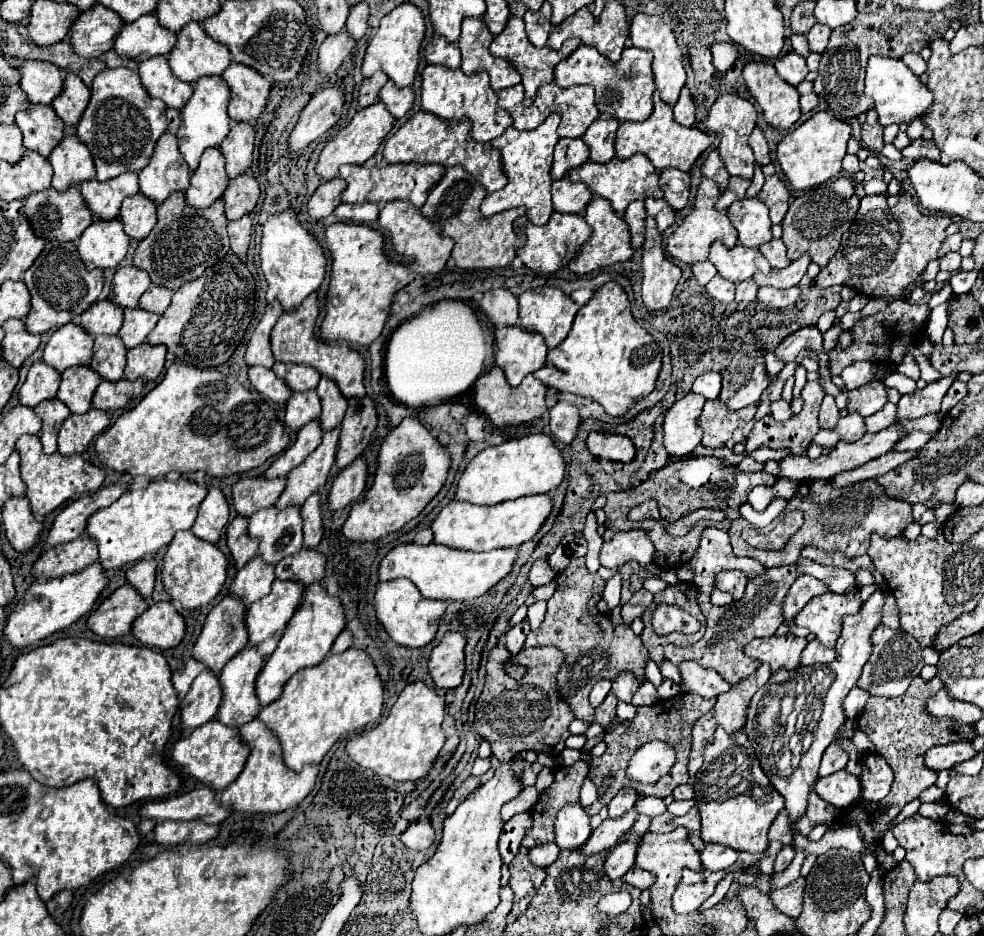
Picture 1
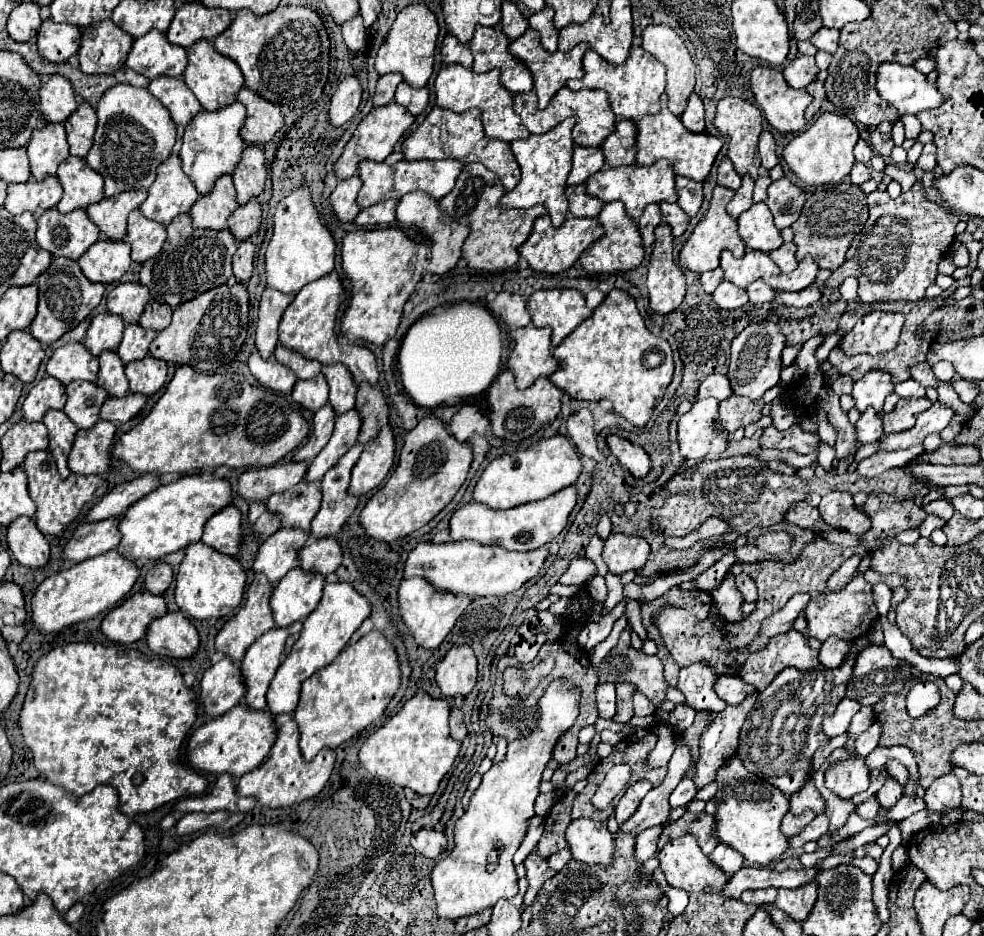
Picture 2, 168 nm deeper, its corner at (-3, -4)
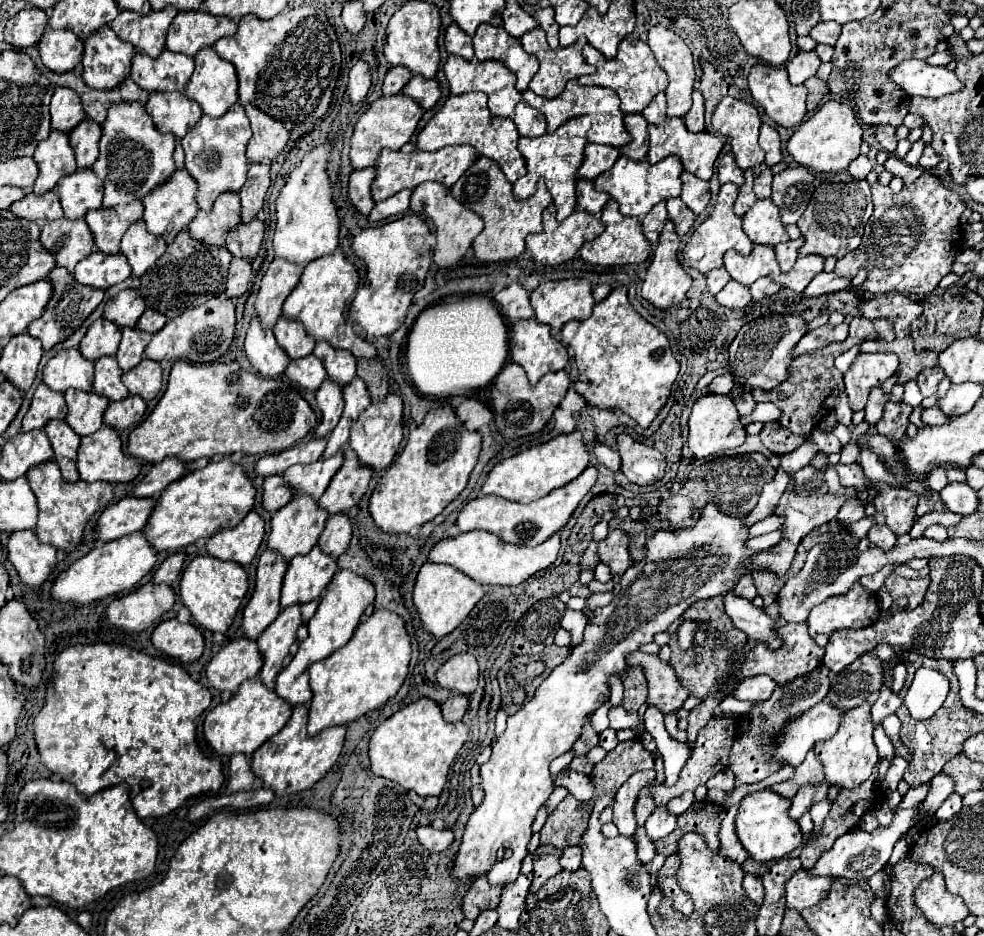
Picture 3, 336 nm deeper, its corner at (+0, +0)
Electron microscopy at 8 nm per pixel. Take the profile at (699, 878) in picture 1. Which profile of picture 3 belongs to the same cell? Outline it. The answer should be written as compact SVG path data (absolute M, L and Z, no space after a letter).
M917 807L915 809L901 809L893 815L893 823L889 827L877 827L873 833L857 829L857 831L849 831L849 833L841 835L835 841L835 845L819 857L819 861L809 869L809 873L813 877L869 879L871 875L875 875L877 871L881 871L887 865L893 845L899 841L899 837L903 837L915 825L915 813L917 813Z

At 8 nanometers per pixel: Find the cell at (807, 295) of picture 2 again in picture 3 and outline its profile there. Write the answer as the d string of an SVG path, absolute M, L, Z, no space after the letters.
M819 273L811 279L811 283L805 287L803 291L803 297L809 299L809 297L819 297L819 295L825 295L825 293L835 293L835 291L843 291L849 287L849 279L843 279L843 277L837 277L835 273Z

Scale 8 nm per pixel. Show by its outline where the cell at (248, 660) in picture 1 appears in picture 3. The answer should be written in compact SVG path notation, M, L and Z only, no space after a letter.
M293 605L287 611L281 611L279 617L261 633L257 647L263 655L263 667L259 671L259 681L267 687L273 685L277 673L283 667L283 659L289 653L289 647L295 643L295 631L301 625L299 605Z

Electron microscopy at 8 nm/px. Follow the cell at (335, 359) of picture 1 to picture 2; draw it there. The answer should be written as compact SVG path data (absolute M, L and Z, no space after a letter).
M336 271L302 287L298 291L296 299L284 311L284 317L280 321L280 343L302 353L304 357L316 359L320 363L342 363L350 369L356 383L368 381L370 385L374 385L378 381L374 353L362 345L346 343L346 341L338 339L338 335L336 335L336 315L338 315L342 299L344 299L344 287L342 287L342 281Z

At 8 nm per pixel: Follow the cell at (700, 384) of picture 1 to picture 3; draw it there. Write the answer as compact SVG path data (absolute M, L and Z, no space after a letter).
M723 373L723 375L717 375L717 377L711 381L709 391L711 391L711 393L719 393L719 395L729 395L729 391L733 389L733 385L735 385L735 381L731 379L731 375L729 375L729 373Z

